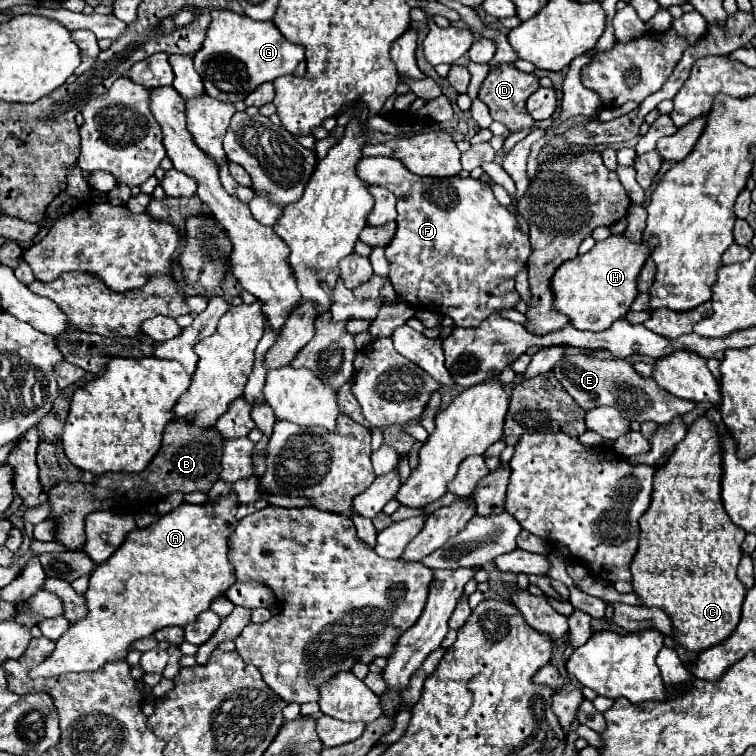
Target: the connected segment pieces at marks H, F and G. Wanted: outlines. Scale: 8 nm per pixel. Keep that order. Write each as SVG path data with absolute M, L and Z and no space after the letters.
M613 234L607 240L597 242L587 254L563 262L551 280L555 308L579 330L607 330L615 320L629 312L639 294L639 272L655 246L657 238L651 238L649 242L635 242L625 234Z
M375 156L363 158L357 174L369 184L387 186L397 196L397 232L385 248L391 266L391 282L399 298L411 306L423 306L455 320L455 326L479 326L489 314L511 310L519 302L515 292L515 276L527 266L531 254L529 236L521 232L517 216L501 206L489 184L475 178L419 178L411 174L399 160Z
M211 10L211 18L213 20L209 24L203 48L195 54L195 70L199 72L199 76L203 80L205 92L211 94L213 98L219 98L225 102L245 100L247 94L251 94L263 82L273 82L275 78L285 76L285 74L293 74L293 76L305 74L305 50L303 50L303 46L289 42L271 20L257 22L245 14L235 14L231 10Z

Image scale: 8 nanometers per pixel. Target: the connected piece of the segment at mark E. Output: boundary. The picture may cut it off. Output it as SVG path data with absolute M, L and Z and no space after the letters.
M565 354L553 368L555 378L563 384L563 388L573 396L573 400L583 406L585 410L597 408L597 406L615 406L621 414L627 414L627 418L645 422L653 420L657 424L667 424L675 416L687 414L695 408L695 402L675 398L673 394L667 394L659 386L655 386L653 378L639 376L631 362L627 360L599 360L587 354Z

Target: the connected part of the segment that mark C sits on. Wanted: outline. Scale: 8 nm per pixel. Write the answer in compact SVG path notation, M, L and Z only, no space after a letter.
M699 416L687 430L687 436L675 446L669 460L655 470L651 506L641 516L641 542L631 562L633 590L641 596L645 606L661 606L673 626L675 640L691 652L701 652L723 642L737 626L741 618L741 604L745 600L745 588L737 578L737 566L741 560L739 546L745 538L745 530L735 526L721 502L721 476L723 476L723 448L721 434L711 420Z

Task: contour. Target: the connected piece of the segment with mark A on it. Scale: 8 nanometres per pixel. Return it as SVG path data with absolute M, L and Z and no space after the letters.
M235 492L219 496L217 500L207 500L205 504L183 502L157 522L147 528L137 528L127 534L123 546L91 574L89 588L85 592L89 614L71 624L71 628L57 640L53 654L31 670L31 676L49 678L65 672L93 672L105 662L121 658L127 654L133 640L151 636L163 626L187 626L197 620L197 616L211 608L213 600L221 598L235 582L235 568L229 562L229 536L237 528L237 508L239 500Z

